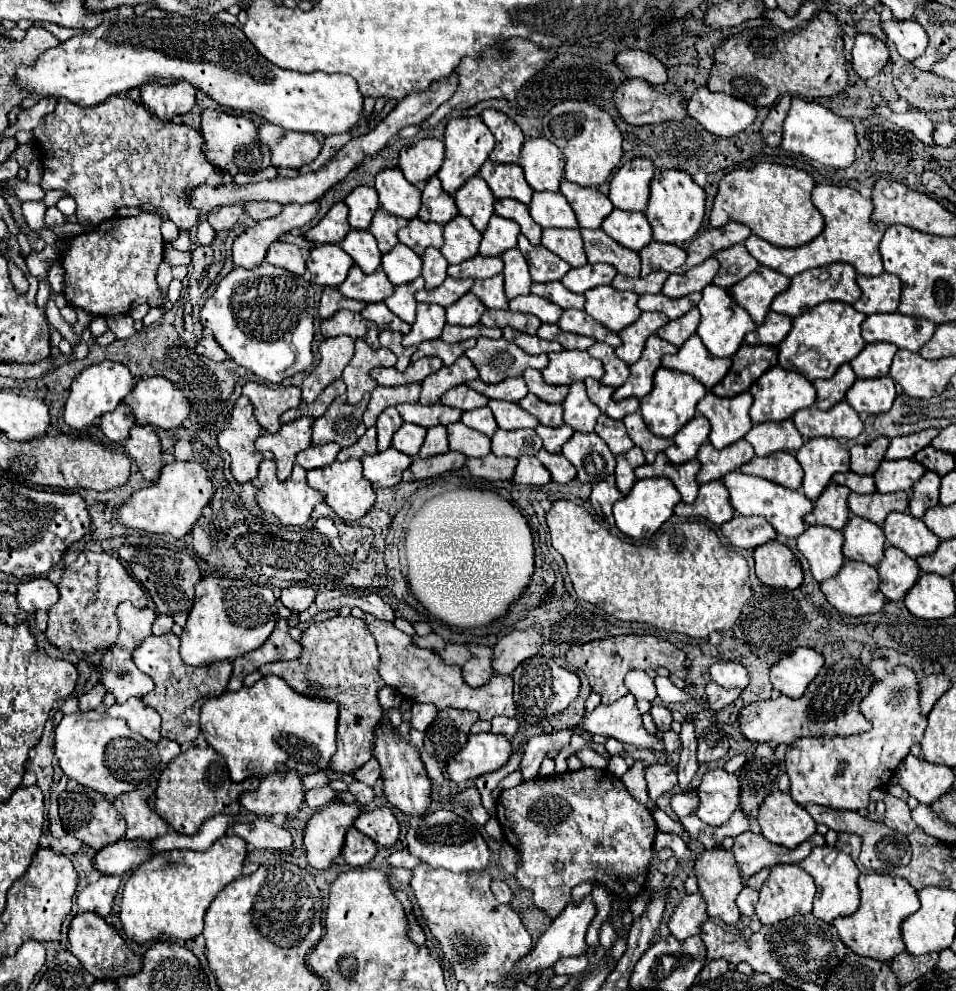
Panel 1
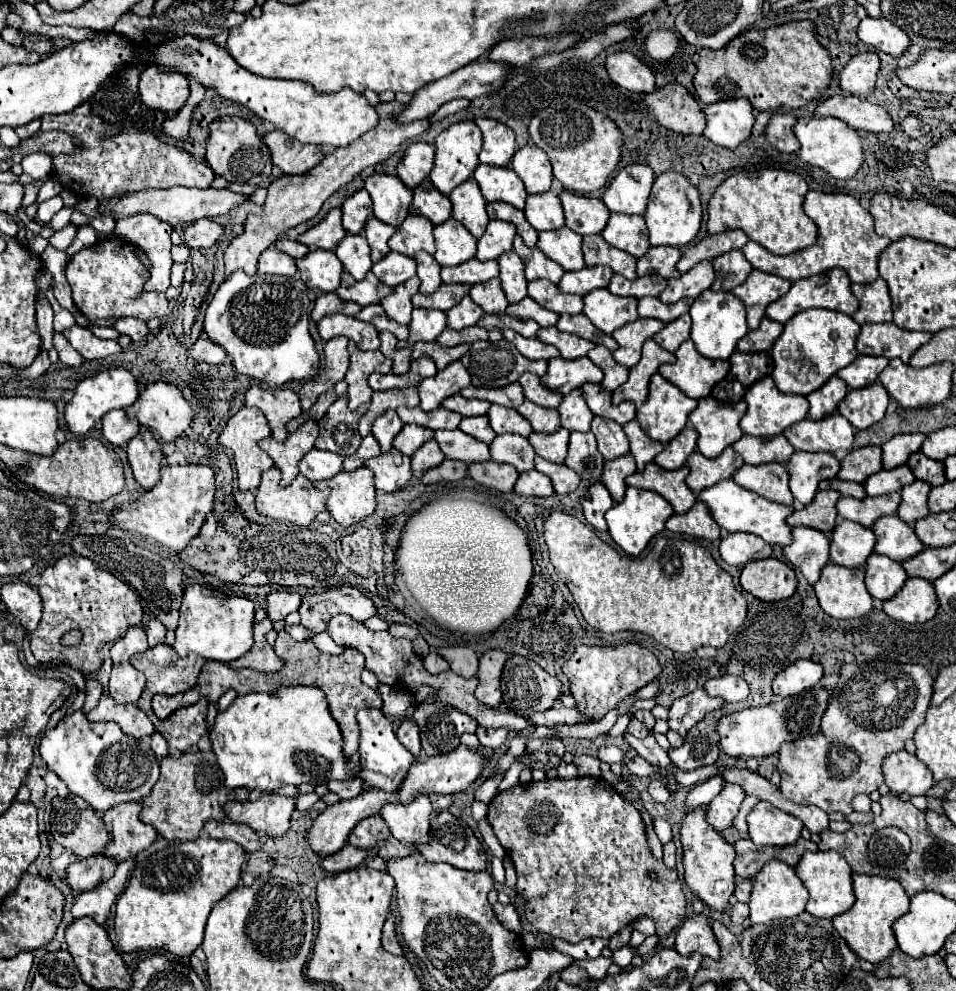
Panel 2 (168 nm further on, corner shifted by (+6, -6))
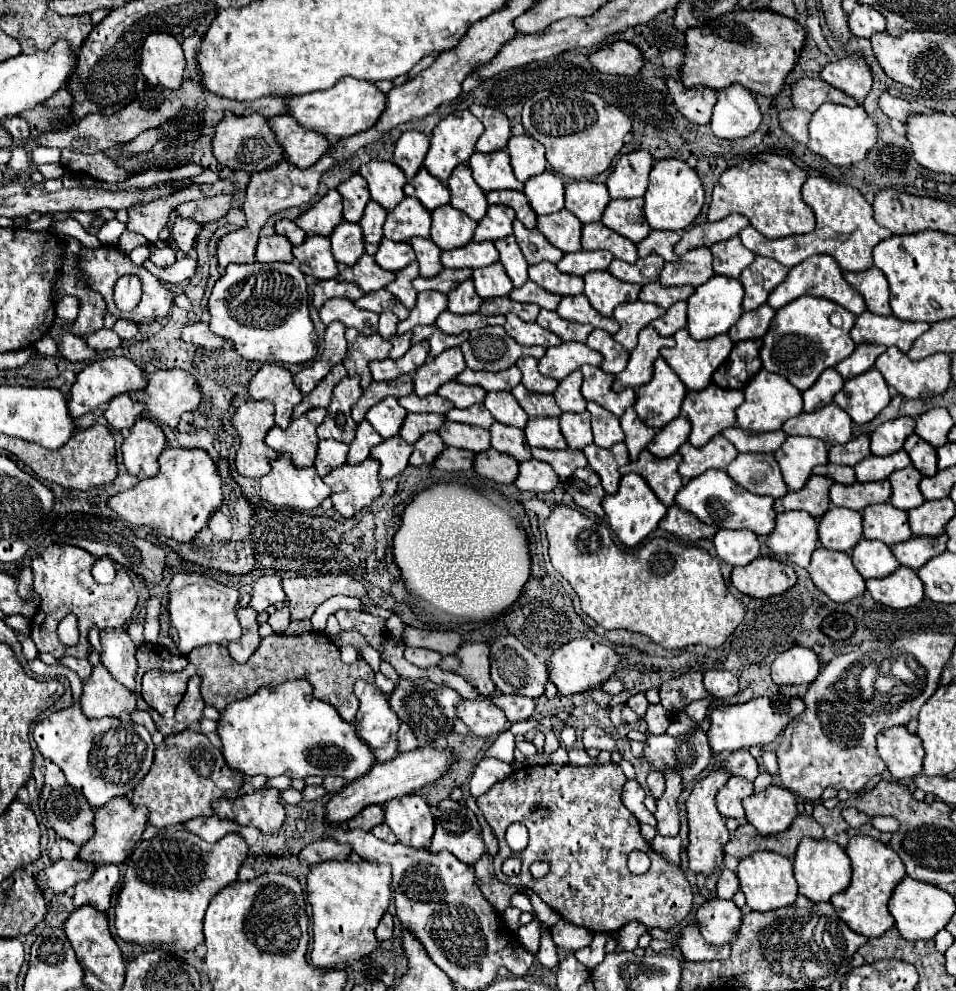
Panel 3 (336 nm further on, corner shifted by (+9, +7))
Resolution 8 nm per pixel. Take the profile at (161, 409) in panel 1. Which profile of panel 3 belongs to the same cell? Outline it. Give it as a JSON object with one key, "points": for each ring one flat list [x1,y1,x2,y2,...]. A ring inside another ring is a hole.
{"points":[[157,370,147,374,147,388,139,392,149,414,175,428,181,414,193,412,201,402,201,390,185,370]]}

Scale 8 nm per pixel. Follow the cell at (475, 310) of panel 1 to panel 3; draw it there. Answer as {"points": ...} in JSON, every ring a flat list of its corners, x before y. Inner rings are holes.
{"points":[[465,280,455,290,449,292,449,310,453,314,473,314,479,312,483,298,475,292,473,280]]}

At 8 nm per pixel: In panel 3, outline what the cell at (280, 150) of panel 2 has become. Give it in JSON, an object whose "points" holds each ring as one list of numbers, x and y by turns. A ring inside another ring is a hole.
{"points":[[291,114,273,116,269,126,277,132,277,142,285,150,287,160,299,168,313,166,331,150,331,142,323,134,303,128]]}

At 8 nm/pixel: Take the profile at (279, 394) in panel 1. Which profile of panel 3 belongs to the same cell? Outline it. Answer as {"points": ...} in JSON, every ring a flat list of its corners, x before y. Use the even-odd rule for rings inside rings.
{"points":[[263,364,251,378,249,394,253,400,271,400,275,404,275,424,287,428,293,406,303,400,301,390,293,384,289,370,277,364]]}

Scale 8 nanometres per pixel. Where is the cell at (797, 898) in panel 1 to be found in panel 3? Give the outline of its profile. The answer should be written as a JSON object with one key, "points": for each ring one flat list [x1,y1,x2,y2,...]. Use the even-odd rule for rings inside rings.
{"points":[[755,852,743,860,739,860,737,878,741,892,747,898,747,906,755,912,769,912,775,908,783,908,795,902,797,898,797,882,793,878,793,862,775,852]]}

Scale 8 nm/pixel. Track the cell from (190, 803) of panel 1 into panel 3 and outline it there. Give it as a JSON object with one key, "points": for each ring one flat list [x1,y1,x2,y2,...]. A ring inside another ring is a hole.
{"points":[[183,730,183,734,171,734,155,750,155,762,149,774,133,790,131,802,135,806,147,806,149,824,155,828,165,828,173,824,183,824,191,818,213,816,213,800,235,798,241,788,241,774,229,770,219,748,215,748,209,738,195,730]]}

